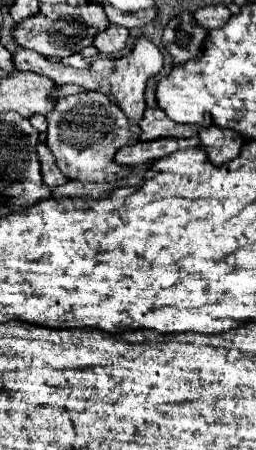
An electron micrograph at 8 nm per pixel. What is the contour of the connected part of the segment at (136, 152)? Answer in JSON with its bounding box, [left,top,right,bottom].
[115,137,199,165]

